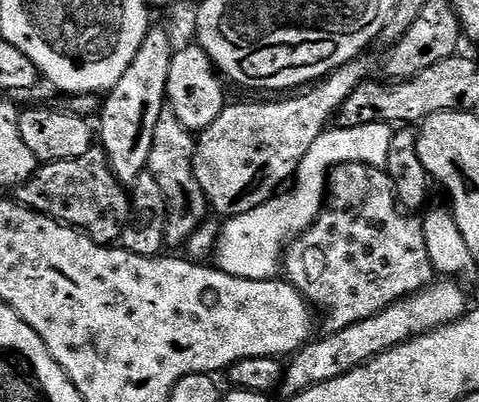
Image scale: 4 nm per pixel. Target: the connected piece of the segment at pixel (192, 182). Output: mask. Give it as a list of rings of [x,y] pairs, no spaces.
[[[164,108],[162,114],[157,119],[157,125],[153,127],[153,135],[151,136],[151,146],[149,147],[149,159],[147,160],[146,172],[153,175],[153,179],[157,179],[157,187],[161,187],[161,195],[165,195],[165,207],[167,208],[167,218],[165,219],[165,239],[164,246],[171,251],[179,251],[186,246],[187,240],[197,231],[197,227],[208,220],[209,206],[207,204],[207,196],[201,191],[201,183],[197,183],[195,173],[193,171],[193,159],[195,158],[196,138],[185,127],[183,123],[175,115],[173,111]]]

